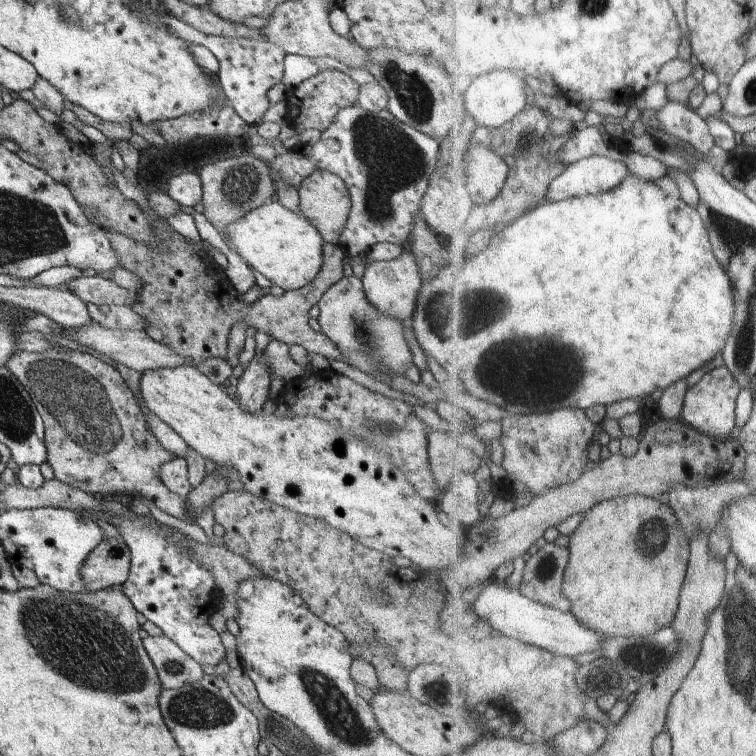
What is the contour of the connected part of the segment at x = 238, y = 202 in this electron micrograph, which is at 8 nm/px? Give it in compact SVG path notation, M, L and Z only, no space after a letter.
M252 152L207 164L200 172L203 188L204 216L222 236L226 228L240 220L243 214L266 204L276 195L269 163L258 159Z

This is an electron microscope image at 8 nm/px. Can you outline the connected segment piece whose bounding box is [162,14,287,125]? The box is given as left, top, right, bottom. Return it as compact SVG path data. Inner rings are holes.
M170 14L162 16L162 22L166 24L168 32L172 32L172 36L182 38L186 42L206 46L216 56L219 63L217 74L220 86L223 88L231 106L242 120L250 125L257 125L263 121L264 115L271 105L267 96L268 90L272 86L280 84L280 80L284 76L284 58L287 54L280 45L252 40L251 38L202 34L202 32L198 32L197 28L184 24L184 22Z

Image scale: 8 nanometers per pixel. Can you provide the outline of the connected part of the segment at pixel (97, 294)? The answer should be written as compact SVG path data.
M80 276L65 283L68 292L78 296L84 304L96 305L126 305L132 306L136 302L135 292L122 288L114 281L94 276Z

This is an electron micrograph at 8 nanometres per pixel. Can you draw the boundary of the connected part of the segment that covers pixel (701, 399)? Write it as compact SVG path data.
M728 366L716 367L700 384L689 390L683 419L686 423L706 431L709 435L728 438L738 426L738 398L742 394L740 381Z

